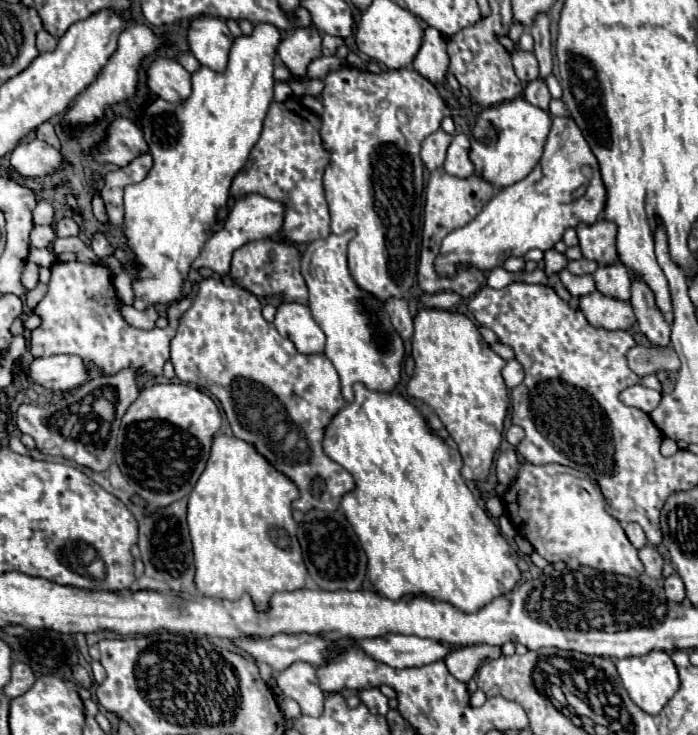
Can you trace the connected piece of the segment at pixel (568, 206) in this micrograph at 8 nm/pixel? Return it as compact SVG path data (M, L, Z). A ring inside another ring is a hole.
M554 117L544 155L532 173L500 189L470 223L452 231L442 241L436 271L440 275L452 275L460 263L472 263L488 271L500 267L510 255L524 255L534 247L542 251L552 249L568 227L598 221L606 197L608 191L604 191L596 155L592 155L580 127L576 127L572 117Z

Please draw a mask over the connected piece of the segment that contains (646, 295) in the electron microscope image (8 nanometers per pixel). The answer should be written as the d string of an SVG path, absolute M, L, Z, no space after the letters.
M638 275L632 277L630 303L634 307L640 331L652 343L666 347L670 343L670 323L664 319L664 313L656 307L654 291Z

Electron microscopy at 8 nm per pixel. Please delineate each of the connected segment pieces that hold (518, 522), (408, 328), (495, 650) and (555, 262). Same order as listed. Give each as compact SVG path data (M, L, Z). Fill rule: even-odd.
M520 463L514 483L502 493L502 503L514 529L528 539L534 551L548 563L568 563L576 559L580 565L608 573L640 575L644 571L638 551L628 541L620 523L606 511L598 483L578 475L578 471L570 467L556 463ZM594 539L610 539L610 543L592 543Z
M388 299L386 301L386 311L388 311L390 321L392 321L394 329L398 331L398 335L404 341L410 341L412 335L414 335L414 325L412 325L412 315L408 311L406 299Z
M468 645L462 649L452 651L444 661L448 671L458 679L466 681L464 677L474 677L480 663L486 659L496 659L501 656L501 647L491 645Z
M552 249L552 251L544 253L544 263L546 263L544 271L546 271L546 275L550 275L550 269L564 269L568 265L568 259L564 253L558 253Z

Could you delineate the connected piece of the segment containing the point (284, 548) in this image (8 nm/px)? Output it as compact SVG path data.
M218 433L212 441L206 469L188 499L188 527L194 545L198 591L206 597L220 599L240 599L244 593L250 593L258 609L268 609L272 593L304 587L306 565L302 561L290 507L294 499L298 499L296 485L286 475L280 475L280 471L252 447L252 443Z

